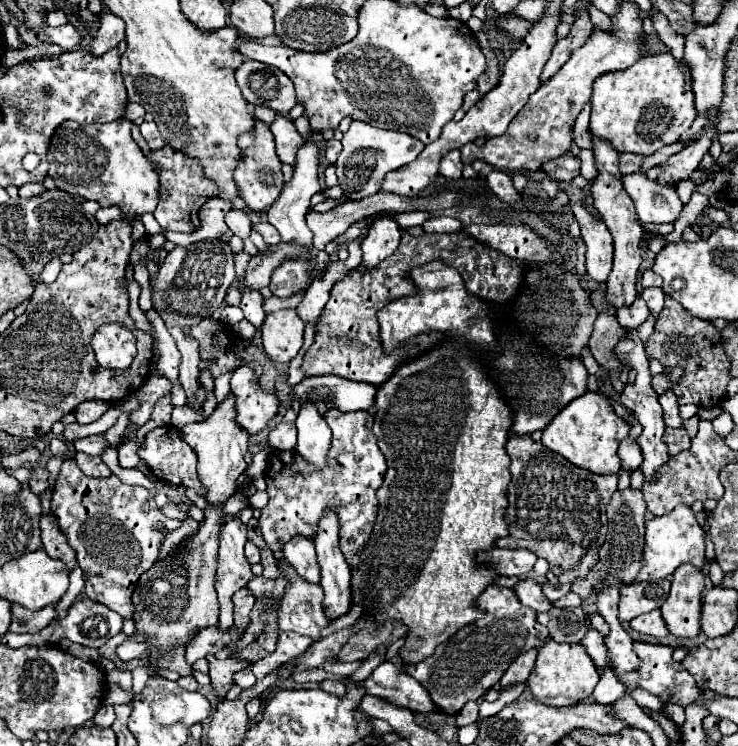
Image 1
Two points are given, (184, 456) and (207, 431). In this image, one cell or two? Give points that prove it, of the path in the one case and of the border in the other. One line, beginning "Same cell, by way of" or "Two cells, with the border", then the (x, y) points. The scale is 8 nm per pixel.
Two cells, with the border (180, 429), (184, 442), (187, 442), (197, 454), (197, 471), (202, 484), (207, 488), (207, 496), (205, 498)

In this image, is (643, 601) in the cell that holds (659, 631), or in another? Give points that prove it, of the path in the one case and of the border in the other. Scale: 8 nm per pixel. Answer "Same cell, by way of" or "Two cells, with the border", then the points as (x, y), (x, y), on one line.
Two cells, with the border (630, 623), (634, 618), (637, 618), (642, 614), (647, 614), (648, 612), (660, 609)

